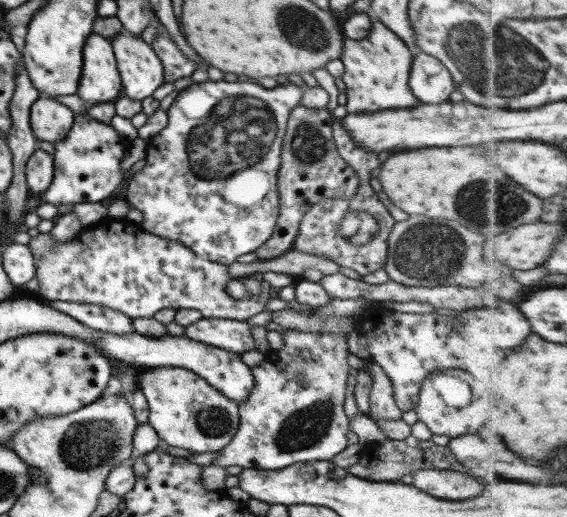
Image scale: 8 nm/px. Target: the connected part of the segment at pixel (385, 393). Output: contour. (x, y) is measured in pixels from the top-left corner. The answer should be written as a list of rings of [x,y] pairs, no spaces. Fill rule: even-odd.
[[[368,360],[368,369],[372,379],[369,392],[368,415],[375,419],[396,420],[402,411],[395,405],[392,383],[379,365]]]

